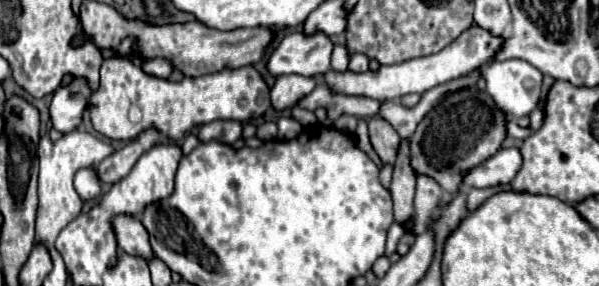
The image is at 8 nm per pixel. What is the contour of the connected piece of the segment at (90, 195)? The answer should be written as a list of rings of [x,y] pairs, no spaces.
[[[83,168],[81,172],[77,172],[73,184],[75,184],[75,190],[81,196],[81,200],[97,200],[99,198],[101,182],[97,180],[97,172],[93,172],[91,168]]]

